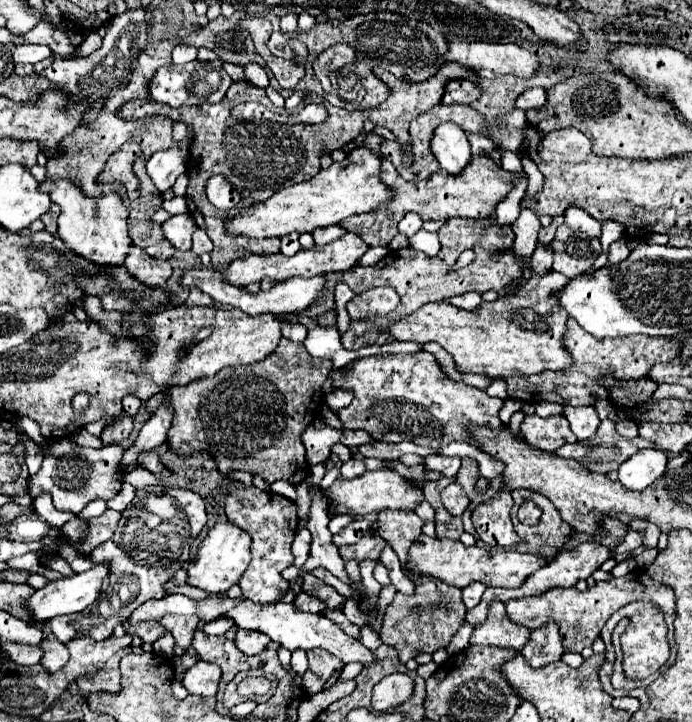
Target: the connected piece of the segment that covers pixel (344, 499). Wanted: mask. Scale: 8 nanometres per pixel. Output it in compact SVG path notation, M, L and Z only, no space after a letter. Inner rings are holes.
M380 469L380 471L366 471L360 477L354 479L342 479L338 477L326 491L324 497L328 501L328 513L342 515L366 515L372 511L384 511L384 509L402 509L402 511L414 511L416 505L424 499L422 489L412 487L402 475L398 475L392 469Z

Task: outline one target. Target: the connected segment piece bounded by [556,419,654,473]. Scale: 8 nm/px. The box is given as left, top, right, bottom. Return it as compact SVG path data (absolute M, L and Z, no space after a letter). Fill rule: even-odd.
M604 419L594 437L576 441L572 445L562 445L556 453L566 459L578 459L584 467L590 467L590 471L608 473L612 469L618 469L620 463L624 463L636 451L646 447L654 447L654 443L640 437L624 439L616 433L614 421Z

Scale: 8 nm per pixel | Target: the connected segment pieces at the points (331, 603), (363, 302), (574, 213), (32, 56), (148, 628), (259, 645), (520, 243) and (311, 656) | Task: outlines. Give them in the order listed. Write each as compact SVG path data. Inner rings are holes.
M306 575L306 591L308 591L310 595L326 601L326 603L328 603L328 609L338 609L338 607L346 601L344 597L340 597L340 595L334 591L334 587L326 585L324 581L320 581L320 579L312 577L312 575Z
M372 289L356 295L347 304L347 311L354 320L372 315L388 315L398 305L398 293L394 289Z
M572 207L570 211L566 211L564 215L564 223L574 229L574 231L582 231L586 233L588 237L594 237L594 239L600 239L600 223L590 219L590 215L586 215L586 211L578 211L578 207Z
M16 45L12 57L14 57L14 63L32 63L32 65L36 65L38 61L54 57L54 53L46 45Z
M142 623L142 627L128 627L126 631L132 635L140 635L142 641L156 641L166 633L166 629L160 623Z
M238 631L234 637L234 645L238 645L244 655L258 655L262 649L266 649L268 643L270 639L266 639L266 635L258 631Z
M522 209L520 217L512 223L515 233L515 254L530 257L536 249L536 237L540 229L538 217L530 209Z
M308 651L306 655L308 655L308 669L314 675L322 677L324 681L328 681L330 675L344 665L344 663L338 663L338 659L330 657L328 651Z

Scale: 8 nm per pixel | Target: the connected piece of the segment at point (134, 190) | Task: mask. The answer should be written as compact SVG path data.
M132 141L124 143L118 151L109 157L104 171L98 177L98 181L100 183L124 185L128 197L136 199L138 197L138 183L136 183L136 179L132 175L132 165L130 165L130 153L132 151L134 151Z

